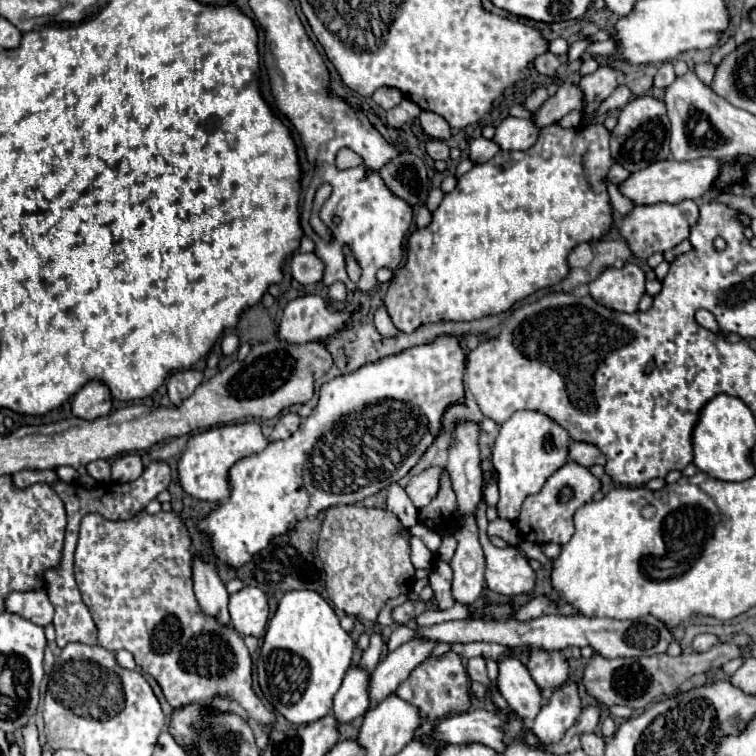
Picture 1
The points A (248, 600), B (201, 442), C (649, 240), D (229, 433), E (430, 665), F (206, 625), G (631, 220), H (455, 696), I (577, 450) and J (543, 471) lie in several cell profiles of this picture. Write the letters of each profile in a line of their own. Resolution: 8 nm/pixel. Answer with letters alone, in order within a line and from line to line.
A
B D
C G
E H
F
I
J

